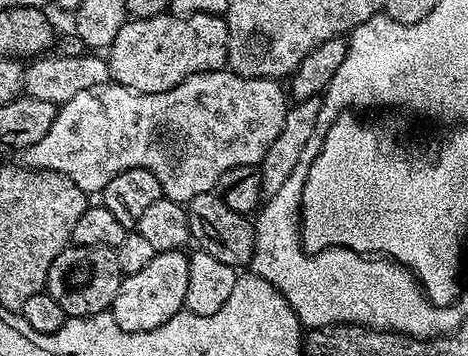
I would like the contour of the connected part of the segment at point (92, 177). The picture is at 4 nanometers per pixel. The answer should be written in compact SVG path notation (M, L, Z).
M221 70L219 72L194 74L190 78L183 80L178 86L158 94L135 92L115 82L103 84L100 88L95 88L94 90L82 90L82 94L74 94L74 98L70 98L70 102L59 105L54 118L54 126L50 126L50 131L32 148L23 149L23 163L36 170L62 174L66 178L70 178L70 182L74 182L74 186L78 186L85 194L93 194L92 192L96 192L96 194L103 193L106 182L110 182L110 178L114 178L114 174L118 174L122 170L134 170L135 168L150 170L150 174L154 174L154 178L158 178L161 193L167 199L187 206L198 194L206 194L213 191L218 178L222 178L222 174L226 174L226 170L234 170L238 166L259 165L260 159L266 154L266 150L270 150L270 142L274 142L274 138L278 138L278 134L282 130L282 122L286 122L286 114L290 107L289 97L286 95L285 89L283 92L280 86L282 86L280 80L246 78L231 70Z

